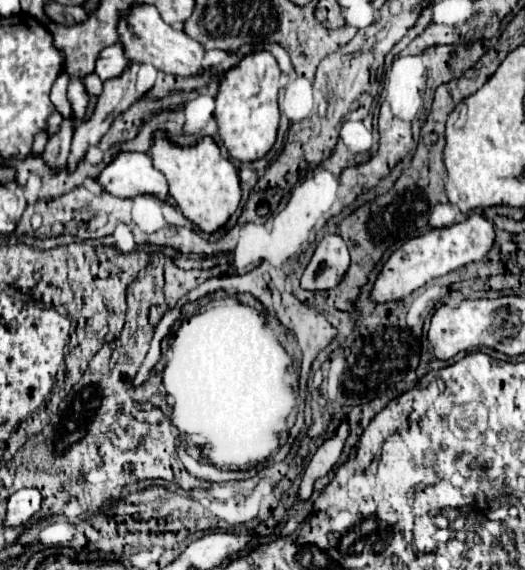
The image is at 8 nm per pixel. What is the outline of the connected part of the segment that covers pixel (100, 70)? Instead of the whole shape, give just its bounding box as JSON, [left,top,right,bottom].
[95,43,131,81]

